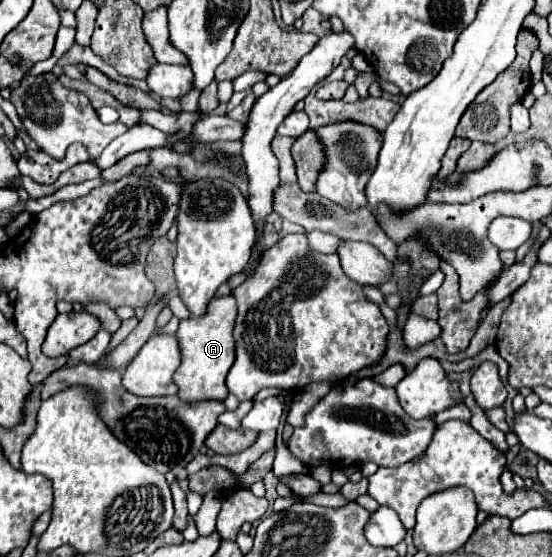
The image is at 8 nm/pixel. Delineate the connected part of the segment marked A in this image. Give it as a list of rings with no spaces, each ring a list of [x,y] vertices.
[[[232,295],[228,297],[216,297],[212,299],[208,313],[202,317],[188,317],[180,321],[178,327],[178,341],[182,351],[182,363],[174,373],[174,383],[178,385],[178,397],[184,401],[206,401],[206,399],[218,399],[224,401],[228,395],[226,387],[226,375],[234,363],[236,345],[234,345],[234,321],[236,321],[236,299]]]

